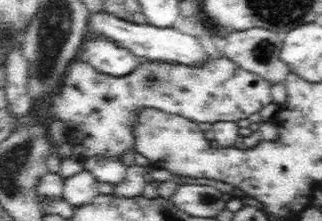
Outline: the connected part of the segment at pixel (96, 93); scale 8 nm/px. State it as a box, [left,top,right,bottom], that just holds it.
[46,56,274,160]

